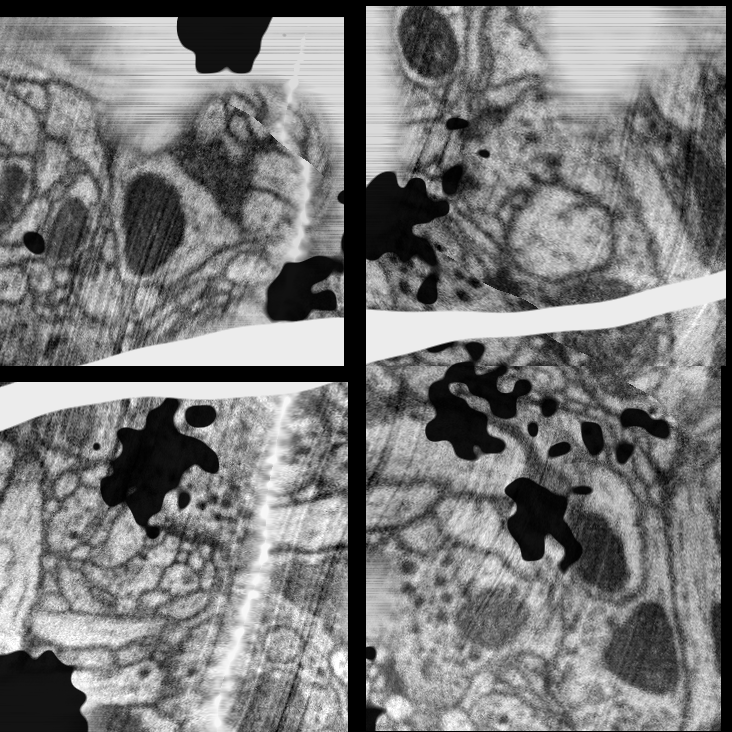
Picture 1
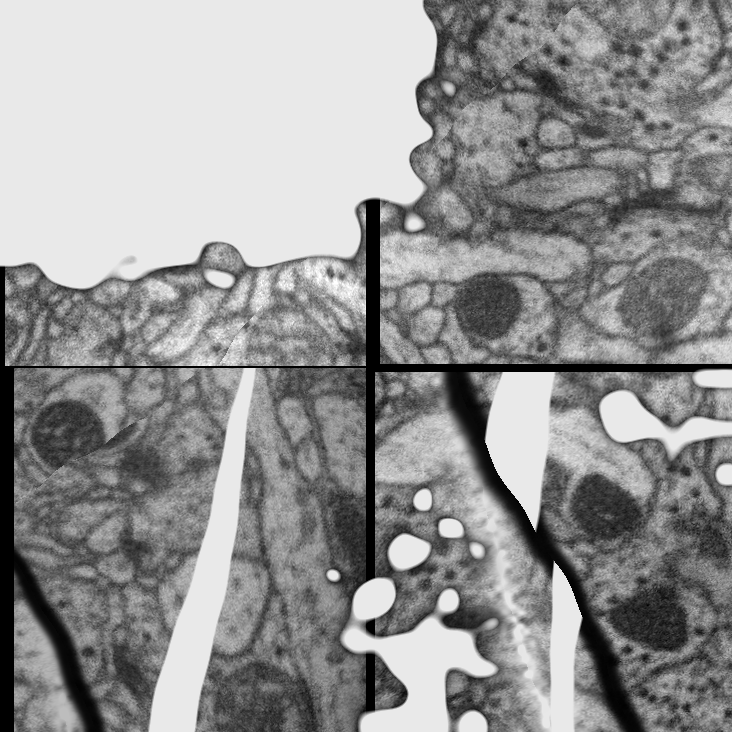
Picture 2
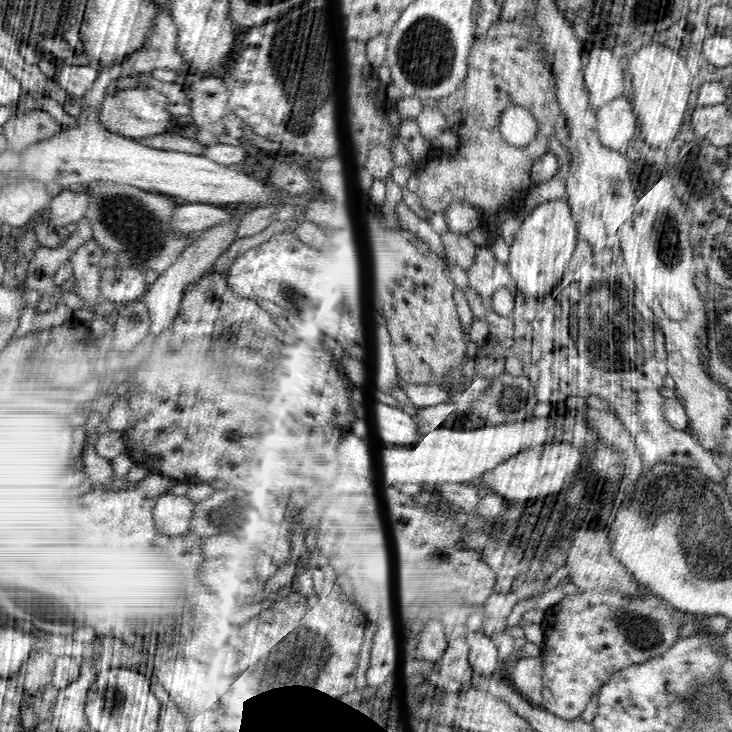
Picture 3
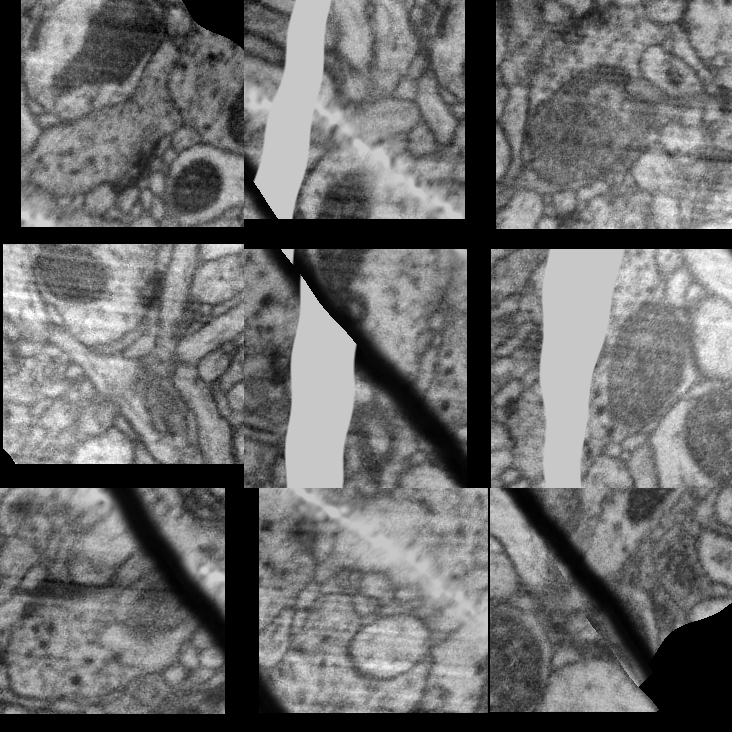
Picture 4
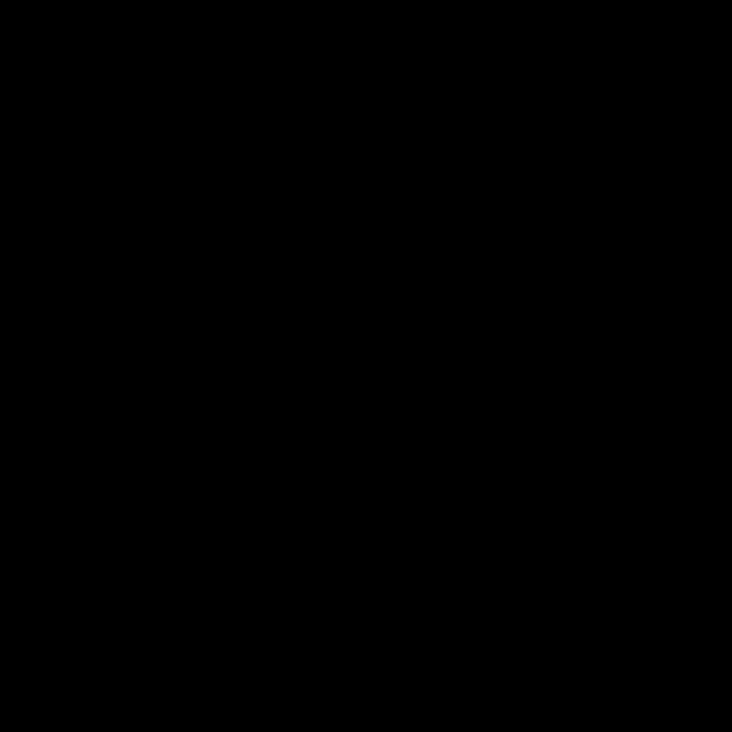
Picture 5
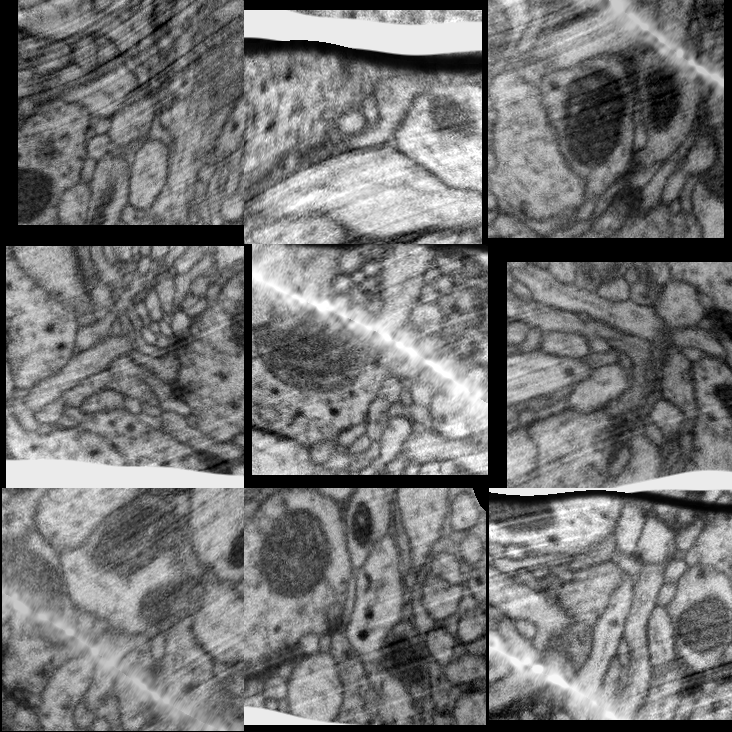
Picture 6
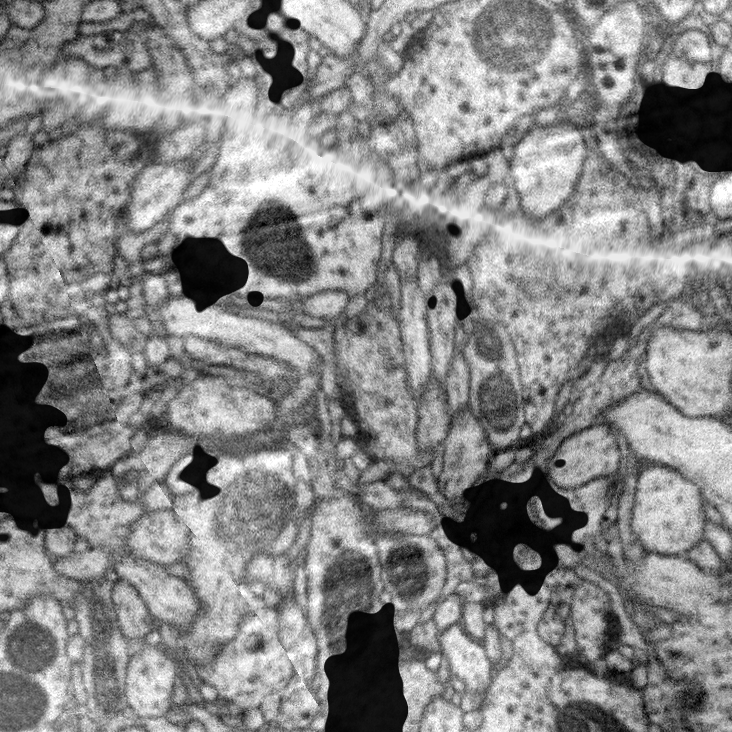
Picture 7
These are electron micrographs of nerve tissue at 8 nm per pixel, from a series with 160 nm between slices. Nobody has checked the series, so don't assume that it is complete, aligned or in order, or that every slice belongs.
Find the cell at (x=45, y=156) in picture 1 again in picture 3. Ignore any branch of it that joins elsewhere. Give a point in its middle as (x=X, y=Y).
(x=33, y=127)

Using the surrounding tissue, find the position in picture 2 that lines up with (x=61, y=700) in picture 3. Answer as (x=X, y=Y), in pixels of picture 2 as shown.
(x=441, y=312)

